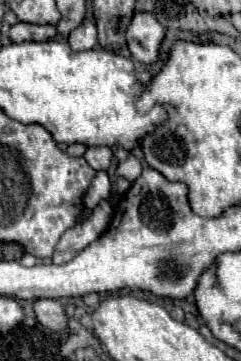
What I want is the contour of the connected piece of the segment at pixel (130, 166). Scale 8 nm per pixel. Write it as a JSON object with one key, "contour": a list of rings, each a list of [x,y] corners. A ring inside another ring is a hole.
{"contour":[[[129,154],[127,160],[119,162],[119,168],[117,168],[114,178],[123,177],[127,178],[129,182],[133,182],[139,174],[141,174],[141,162],[133,154]]]}

